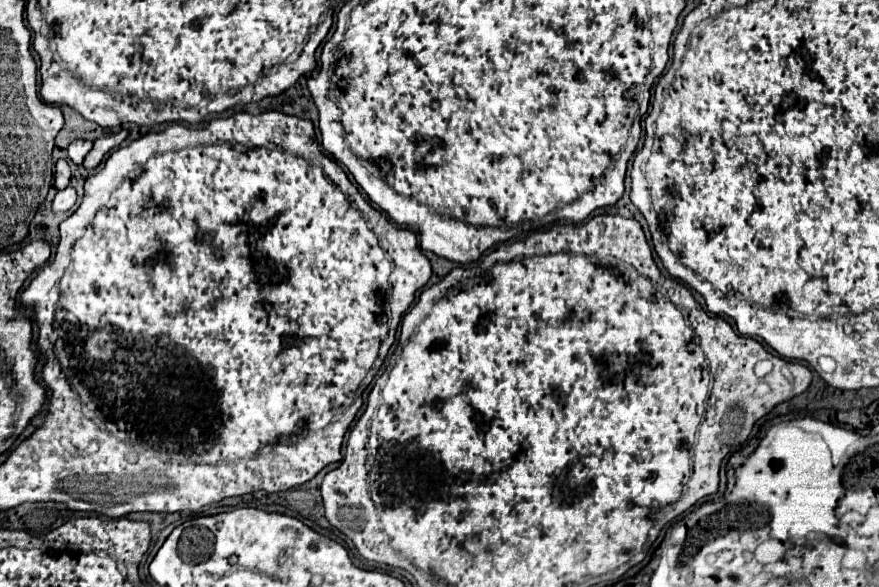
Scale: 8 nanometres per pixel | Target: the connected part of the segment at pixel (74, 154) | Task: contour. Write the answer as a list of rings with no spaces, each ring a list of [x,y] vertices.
[[[74,140],[70,146],[68,146],[68,156],[74,164],[82,164],[84,162],[84,156],[92,150],[92,142],[90,140]]]

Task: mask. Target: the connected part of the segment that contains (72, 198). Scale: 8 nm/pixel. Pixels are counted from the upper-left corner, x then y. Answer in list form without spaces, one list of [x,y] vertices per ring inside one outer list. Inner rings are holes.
[[[72,186],[60,190],[52,202],[52,210],[54,212],[64,212],[64,210],[70,210],[74,204],[76,204],[76,190]]]

